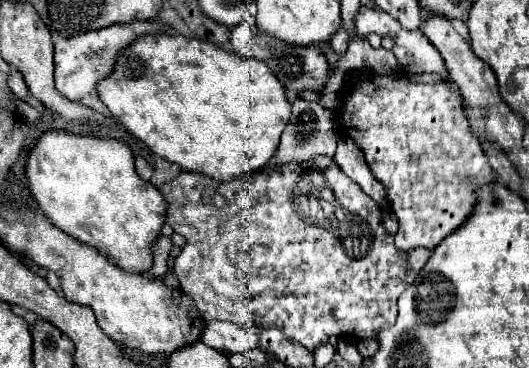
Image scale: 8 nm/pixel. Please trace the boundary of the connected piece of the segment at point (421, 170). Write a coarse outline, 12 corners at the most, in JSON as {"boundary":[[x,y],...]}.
{"boundary":[[350,77],[338,115],[396,249],[436,249],[498,179],[460,93]]}

